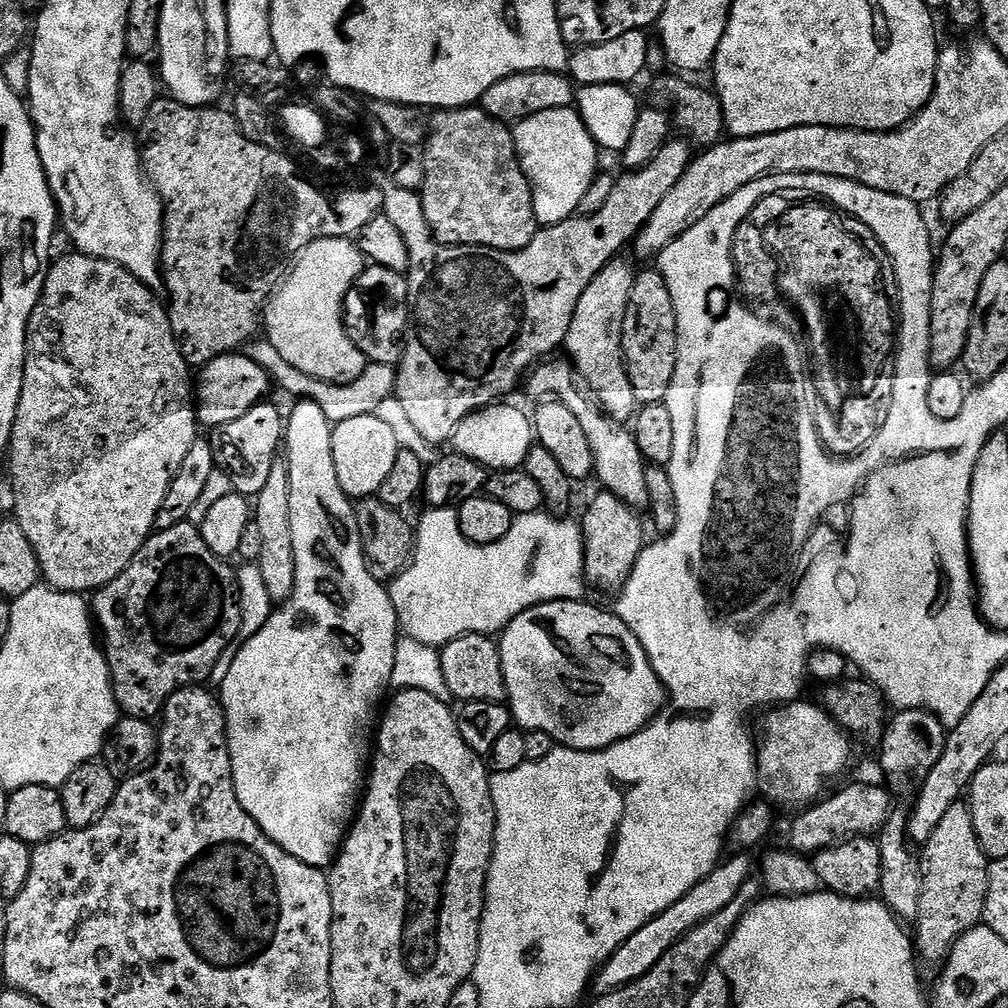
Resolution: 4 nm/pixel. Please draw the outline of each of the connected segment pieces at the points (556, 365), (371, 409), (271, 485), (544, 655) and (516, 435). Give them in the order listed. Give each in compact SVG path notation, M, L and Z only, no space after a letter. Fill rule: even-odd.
M545 359L531 369L526 380L529 394L536 396L535 398L555 398L561 400L566 406L570 406L570 410L574 410L574 418L582 422L582 430L586 430L586 438L590 438L590 446L596 459L594 476L595 479L600 479L599 487L605 492L622 498L622 502L626 502L631 508L647 509L650 502L650 490L646 490L648 464L642 450L638 450L635 435L625 425L612 419L603 407L577 383L577 373L567 359L556 359Z
M272 343L268 345L268 356L260 356L260 360L256 362L268 372L269 379L275 385L277 383L286 393L296 396L295 399L312 400L320 405L322 412L333 424L346 421L348 418L373 415L378 406L395 393L396 371L395 367L389 364L367 363L363 374L351 384L334 384L295 369L286 358L283 358L282 354L278 353L278 350L275 350Z
M276 459L270 469L270 479L254 498L254 523L262 534L262 554L258 565L267 593L273 602L286 601L294 590L294 538L290 534L290 470L287 459Z
M546 600L508 623L499 637L506 700L513 721L529 732L545 732L557 745L577 752L598 752L651 724L666 708L664 683L642 650L642 642L615 611L603 612L578 600Z
M497 402L471 412L454 430L451 447L461 456L483 464L489 470L501 468L519 468L523 465L528 451L534 447L534 429L532 417L526 411L515 408L512 402Z

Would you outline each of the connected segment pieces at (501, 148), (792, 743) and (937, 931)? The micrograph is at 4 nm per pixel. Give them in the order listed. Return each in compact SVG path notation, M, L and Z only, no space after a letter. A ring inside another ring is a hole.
M479 106L440 110L431 117L430 131L422 148L426 178L420 201L426 210L433 236L443 244L473 244L517 252L535 238L538 225L530 182L520 165L512 128L486 114Z
M797 698L791 704L773 707L764 720L764 733L758 736L756 783L767 803L804 810L825 795L824 787L836 780L852 760L853 741L838 727L831 714L819 703L807 704Z
M967 803L946 810L927 843L919 853L922 866L922 902L914 922L914 947L919 959L928 964L943 965L952 948L971 928L983 921L988 893L990 857L984 853L974 830L972 809Z

